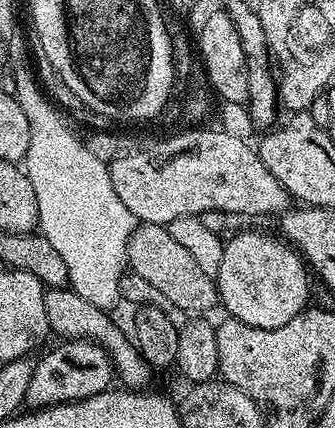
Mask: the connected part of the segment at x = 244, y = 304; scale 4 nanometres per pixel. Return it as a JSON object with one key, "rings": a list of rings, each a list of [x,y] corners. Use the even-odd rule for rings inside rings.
{"rings":[[[237,232],[224,242],[222,265],[214,276],[223,313],[241,320],[287,320],[298,316],[309,305],[309,267],[287,241],[252,233]]]}

